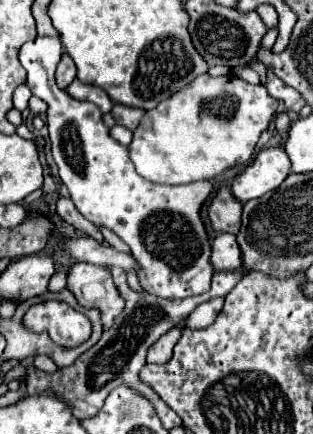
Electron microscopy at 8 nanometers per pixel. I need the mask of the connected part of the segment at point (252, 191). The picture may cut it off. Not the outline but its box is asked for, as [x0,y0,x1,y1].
[232,147,290,203]

